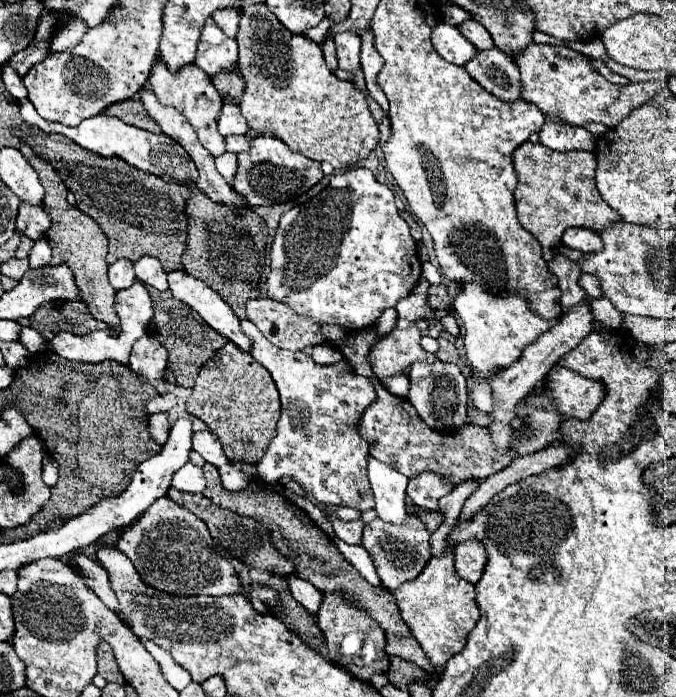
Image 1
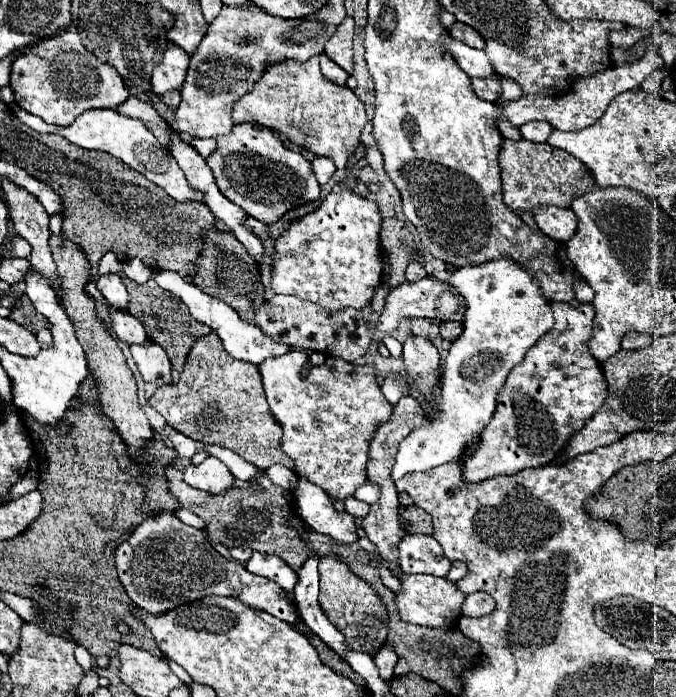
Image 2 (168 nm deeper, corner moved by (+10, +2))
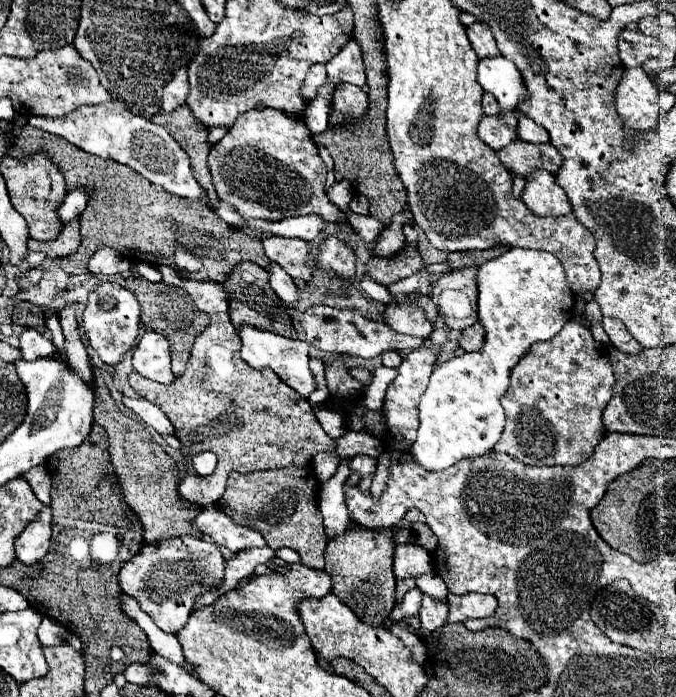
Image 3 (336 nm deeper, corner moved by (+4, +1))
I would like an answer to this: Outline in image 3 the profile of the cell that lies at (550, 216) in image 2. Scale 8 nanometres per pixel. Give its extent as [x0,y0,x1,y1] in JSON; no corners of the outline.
[521,169,571,217]

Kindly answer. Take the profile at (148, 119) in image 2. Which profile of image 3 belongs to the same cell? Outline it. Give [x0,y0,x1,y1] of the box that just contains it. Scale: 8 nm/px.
[151,105,217,209]

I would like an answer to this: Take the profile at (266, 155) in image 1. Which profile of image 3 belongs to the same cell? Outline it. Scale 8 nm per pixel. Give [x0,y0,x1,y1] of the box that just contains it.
[209,109,347,223]

